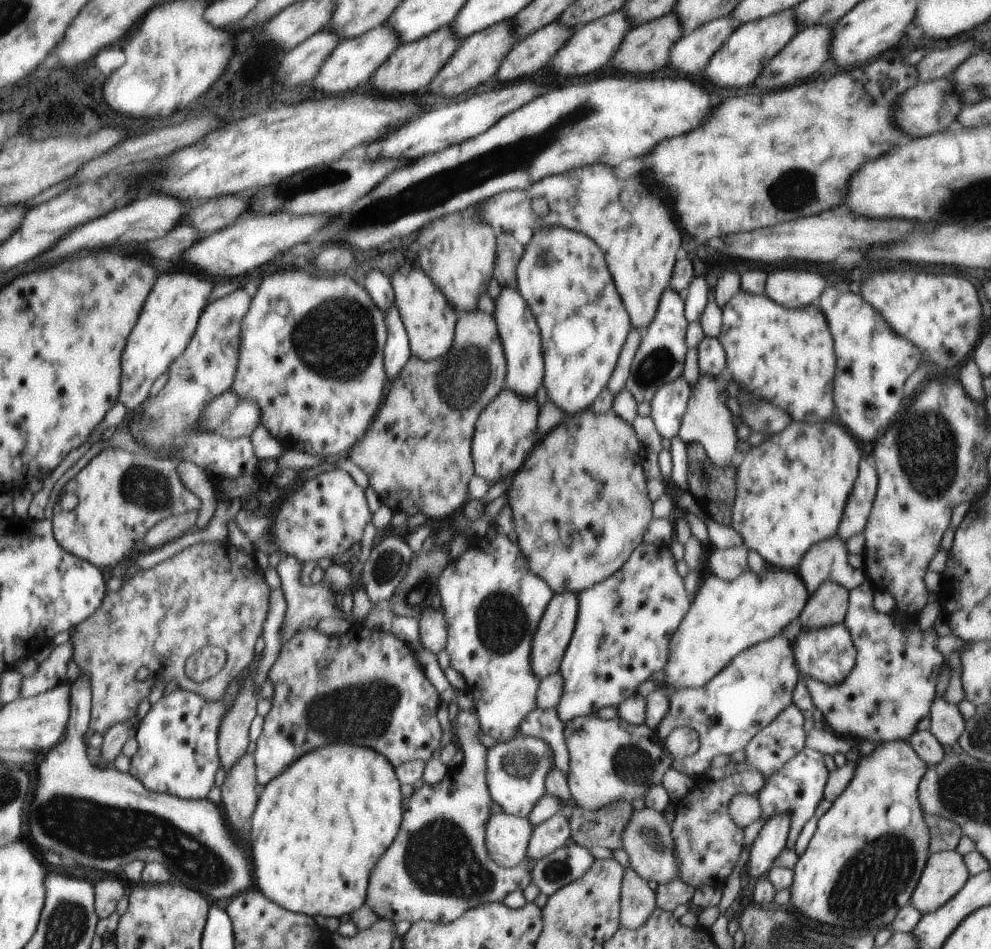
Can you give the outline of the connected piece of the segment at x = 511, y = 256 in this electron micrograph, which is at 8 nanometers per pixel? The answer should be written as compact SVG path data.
M508 232L498 234L493 276L501 287L517 289L516 269L524 252L524 246Z

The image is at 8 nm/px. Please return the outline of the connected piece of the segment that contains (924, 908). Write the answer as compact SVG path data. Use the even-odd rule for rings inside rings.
M957 850L929 853L929 856L910 900L914 908L923 915L936 912L944 906L967 883L970 875L963 855L958 854Z

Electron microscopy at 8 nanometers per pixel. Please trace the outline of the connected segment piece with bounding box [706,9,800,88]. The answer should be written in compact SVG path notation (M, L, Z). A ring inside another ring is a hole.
M794 9L742 23L714 53L706 67L706 78L720 88L742 88L752 84L765 66L800 32Z

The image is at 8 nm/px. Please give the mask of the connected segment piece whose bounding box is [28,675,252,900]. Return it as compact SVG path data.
M84 675L78 677L74 682L70 683L71 686L71 716L69 728L67 729L66 736L62 742L56 748L50 749L45 755L41 755L41 758L37 762L38 766L38 782L36 782L36 794L34 794L34 800L30 804L30 810L28 810L28 826L30 826L30 836L32 840L44 848L44 850L50 850L50 852L56 852L58 856L66 856L66 858L72 858L76 864L84 866L84 868L96 868L96 870L102 870L102 872L114 872L118 870L120 866L125 867L134 860L142 860L145 864L159 863L163 867L166 867L171 874L171 879L181 885L187 886L192 890L198 891L202 894L208 894L208 898L212 900L228 900L232 896L236 896L238 892L248 892L248 888L252 888L252 874L250 874L250 864L248 864L248 856L244 852L244 848L236 842L236 838L232 836L220 808L217 804L214 804L210 799L182 799L175 795L169 795L166 793L157 793L156 791L148 790L140 779L137 779L135 775L120 772L113 766L113 764L107 767L99 767L95 765L92 759L88 756L87 745L84 742L85 734L88 732L89 722L91 719L91 684L89 678Z

